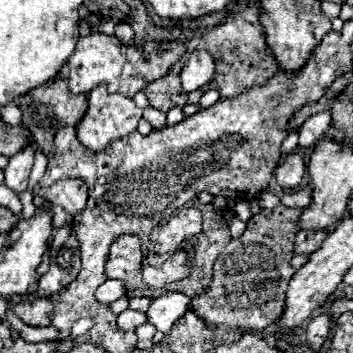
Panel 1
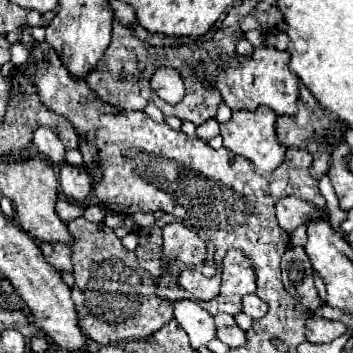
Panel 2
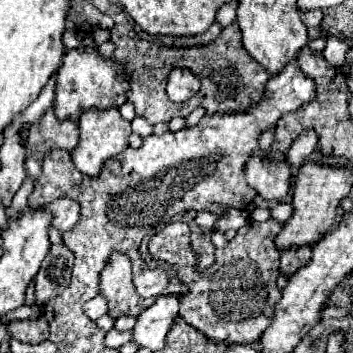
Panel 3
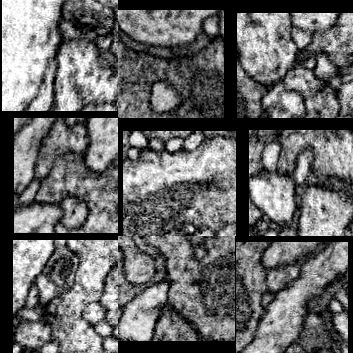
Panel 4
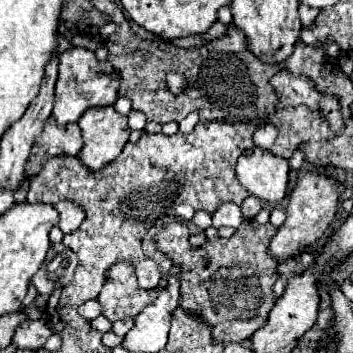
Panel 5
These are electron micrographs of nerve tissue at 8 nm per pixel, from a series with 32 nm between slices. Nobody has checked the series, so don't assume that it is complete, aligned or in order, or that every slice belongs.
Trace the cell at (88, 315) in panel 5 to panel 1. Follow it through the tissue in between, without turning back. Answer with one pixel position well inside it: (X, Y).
(109, 293)

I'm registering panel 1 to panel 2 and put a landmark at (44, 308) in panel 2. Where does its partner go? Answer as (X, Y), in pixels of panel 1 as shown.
(315, 291)

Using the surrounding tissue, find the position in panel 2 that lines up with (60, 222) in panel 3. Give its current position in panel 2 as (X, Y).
(292, 222)

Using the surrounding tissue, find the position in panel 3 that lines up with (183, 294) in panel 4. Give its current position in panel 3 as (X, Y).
(193, 300)

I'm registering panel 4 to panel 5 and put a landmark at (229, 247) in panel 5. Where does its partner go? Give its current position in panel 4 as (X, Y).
(224, 239)

